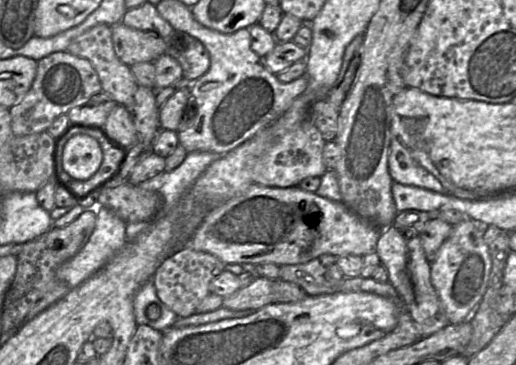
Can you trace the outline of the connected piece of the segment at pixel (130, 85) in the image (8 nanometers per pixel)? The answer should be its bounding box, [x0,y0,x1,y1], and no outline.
[66,24,139,107]

